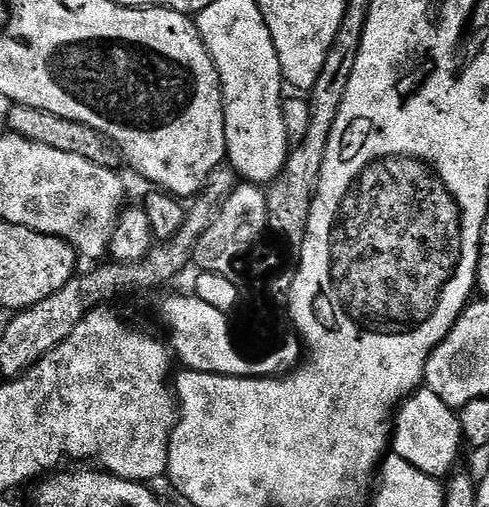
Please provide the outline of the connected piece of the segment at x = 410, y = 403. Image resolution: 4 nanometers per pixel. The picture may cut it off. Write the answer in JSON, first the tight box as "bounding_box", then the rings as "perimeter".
{"bounding_box":[391,388,463,480],"perimeter":[[[418,388],[397,407],[391,419],[391,450],[407,460],[419,472],[438,480],[454,473],[463,439],[457,410],[443,404],[435,392]]]}

